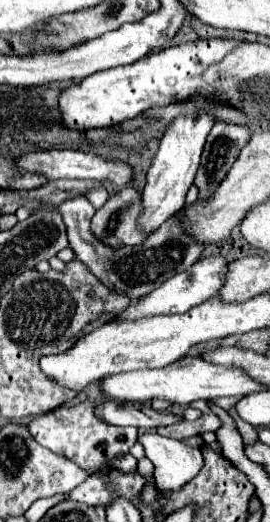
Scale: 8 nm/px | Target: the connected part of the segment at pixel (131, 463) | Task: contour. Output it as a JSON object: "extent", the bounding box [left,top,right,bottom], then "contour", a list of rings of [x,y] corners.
{"extent":[113,454,137,472],"contour":[[[125,454],[125,458],[117,458],[117,462],[113,462],[113,468],[121,468],[123,472],[135,472],[137,468],[137,460],[131,454]]]}

